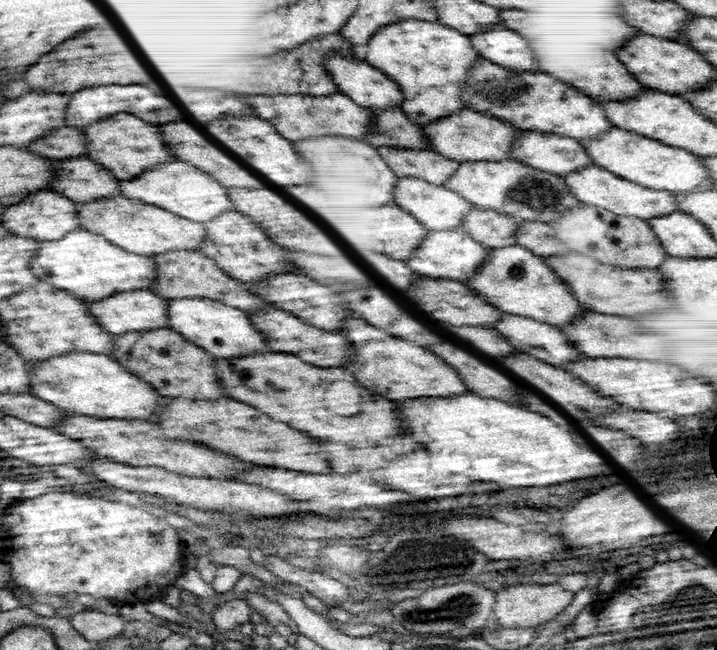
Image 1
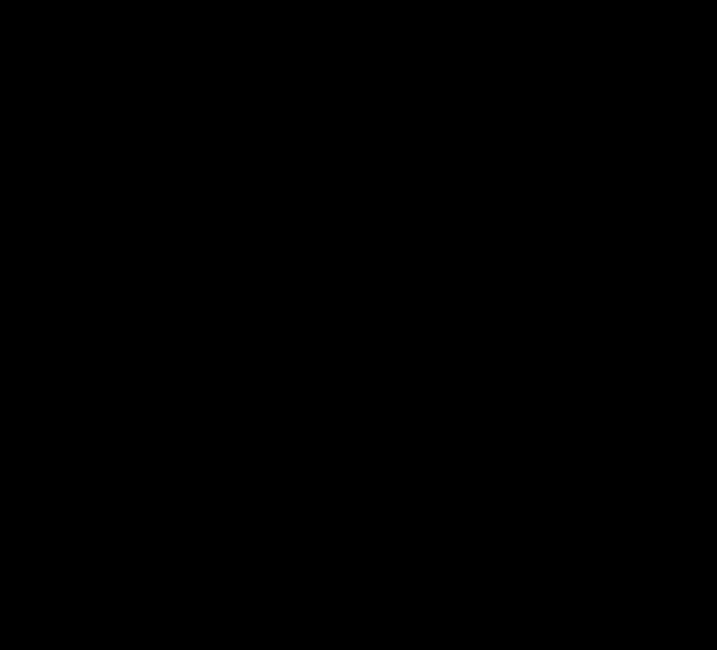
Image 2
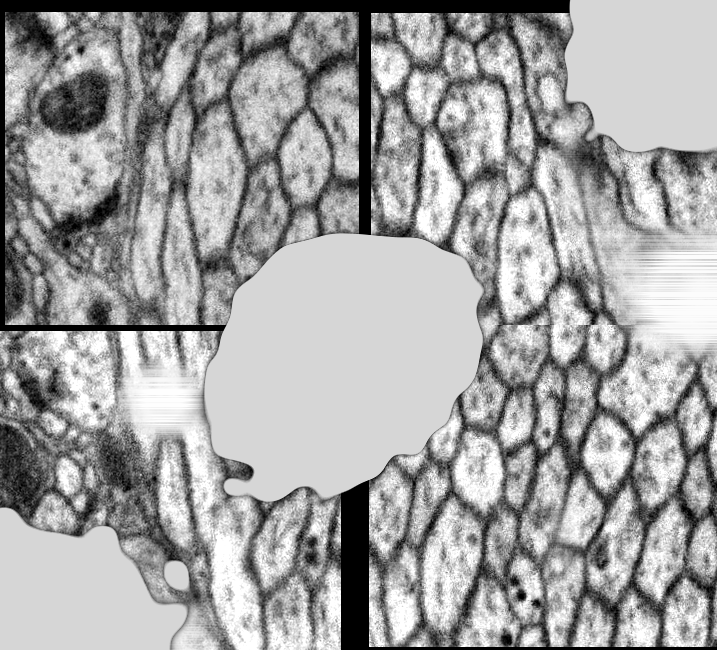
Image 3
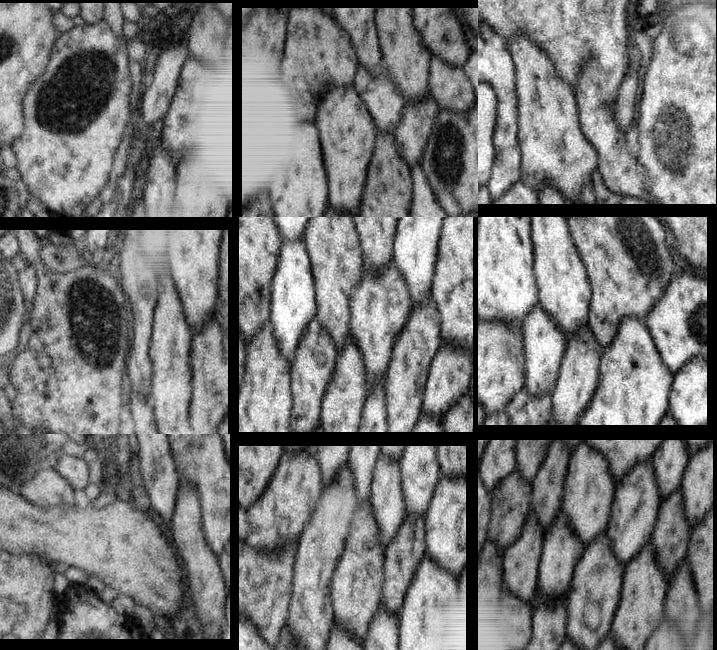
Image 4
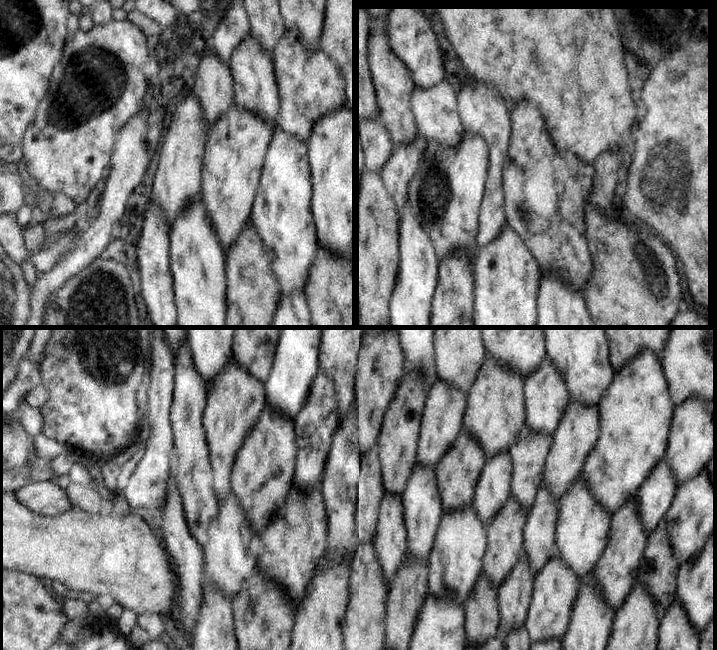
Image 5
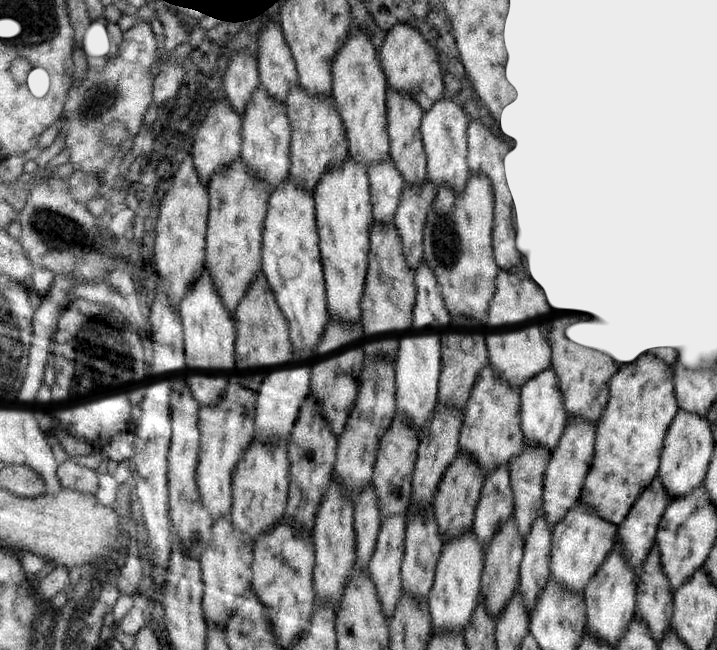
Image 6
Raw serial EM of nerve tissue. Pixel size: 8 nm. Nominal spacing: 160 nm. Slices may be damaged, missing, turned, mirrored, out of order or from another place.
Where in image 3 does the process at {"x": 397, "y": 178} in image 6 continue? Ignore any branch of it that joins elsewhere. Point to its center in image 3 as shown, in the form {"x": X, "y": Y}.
{"x": 388, "y": 63}

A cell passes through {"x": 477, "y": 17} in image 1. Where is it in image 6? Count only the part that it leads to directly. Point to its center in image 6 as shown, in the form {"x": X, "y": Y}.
{"x": 637, "y": 534}

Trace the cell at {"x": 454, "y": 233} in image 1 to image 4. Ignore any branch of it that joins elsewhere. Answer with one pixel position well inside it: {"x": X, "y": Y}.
{"x": 454, "y": 531}

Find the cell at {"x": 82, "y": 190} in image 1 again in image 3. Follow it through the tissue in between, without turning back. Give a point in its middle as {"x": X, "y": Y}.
{"x": 425, "y": 89}

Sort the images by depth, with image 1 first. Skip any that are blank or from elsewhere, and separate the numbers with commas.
1, 3, 4, 5, 6

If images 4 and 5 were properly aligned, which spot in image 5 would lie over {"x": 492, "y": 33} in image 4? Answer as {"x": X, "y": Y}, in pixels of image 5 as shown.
{"x": 484, "y": 54}

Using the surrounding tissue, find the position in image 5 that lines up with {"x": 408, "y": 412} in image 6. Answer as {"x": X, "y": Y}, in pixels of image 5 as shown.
{"x": 405, "y": 429}

